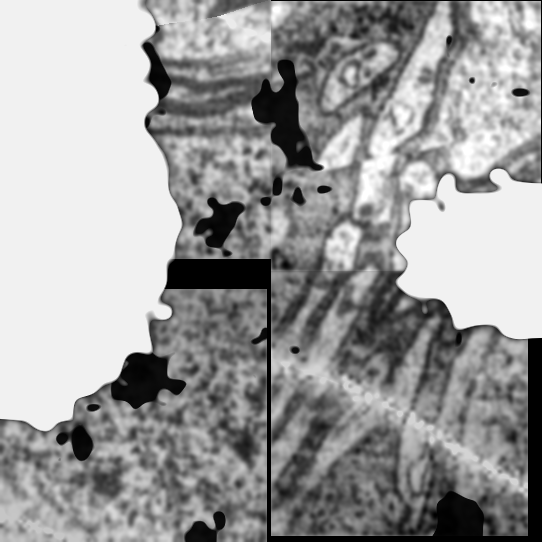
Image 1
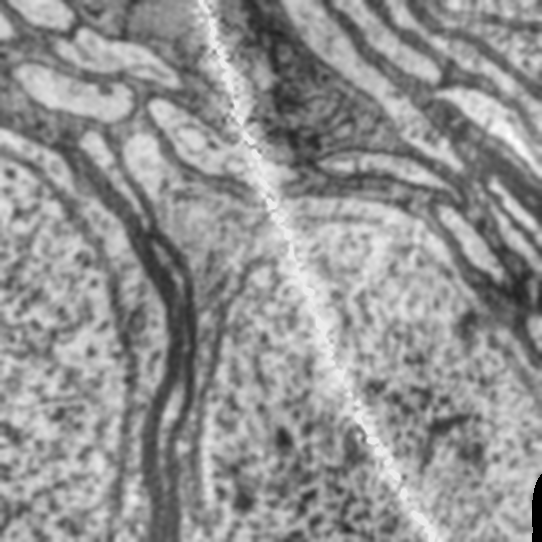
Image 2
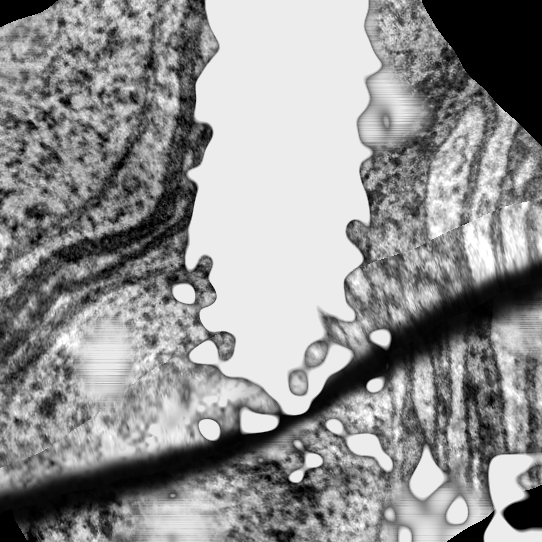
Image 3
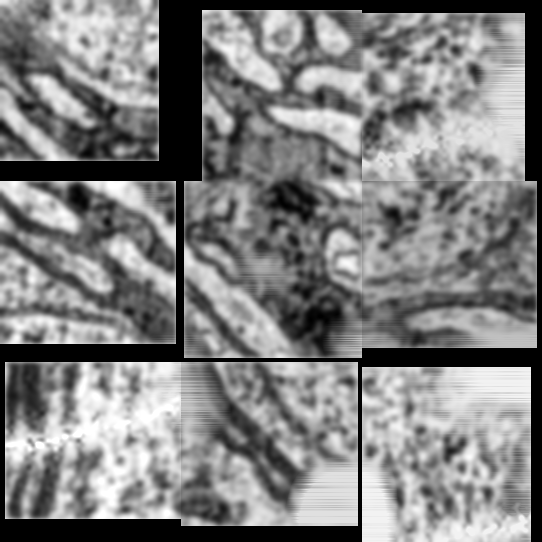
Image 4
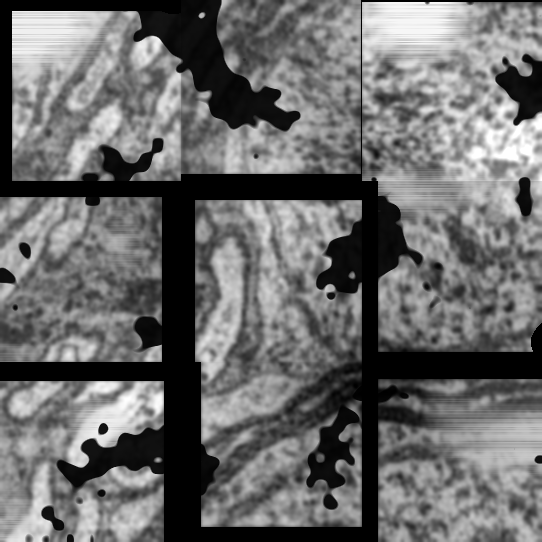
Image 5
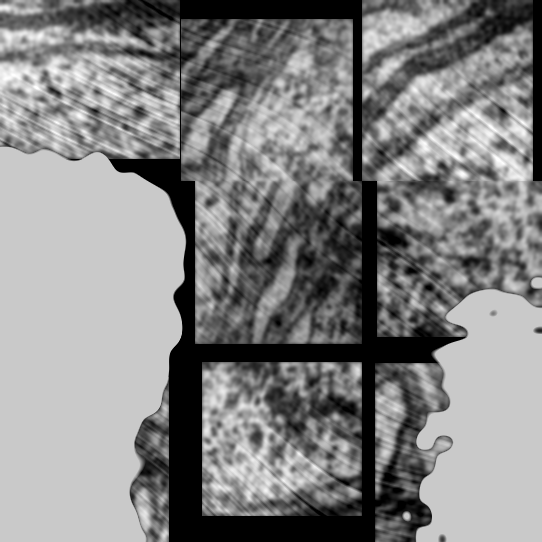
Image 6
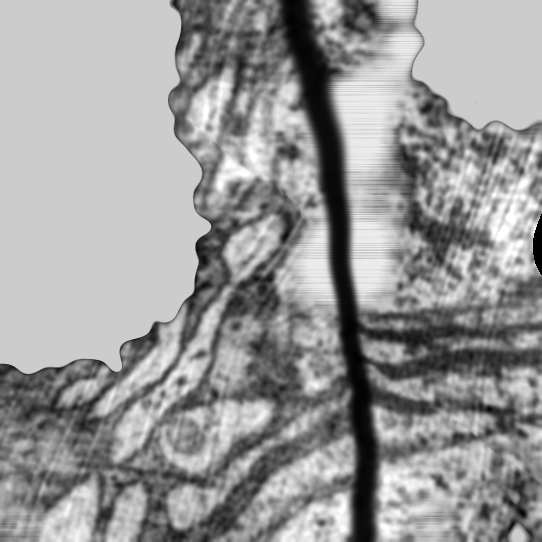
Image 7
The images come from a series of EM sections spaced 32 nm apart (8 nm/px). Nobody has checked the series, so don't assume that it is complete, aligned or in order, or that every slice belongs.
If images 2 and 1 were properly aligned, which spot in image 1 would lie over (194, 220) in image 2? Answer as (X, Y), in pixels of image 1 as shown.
(482, 114)

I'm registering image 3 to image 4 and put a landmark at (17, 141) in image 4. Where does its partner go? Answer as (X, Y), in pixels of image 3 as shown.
(469, 388)

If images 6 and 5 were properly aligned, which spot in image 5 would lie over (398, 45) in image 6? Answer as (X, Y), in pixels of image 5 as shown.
(248, 424)

